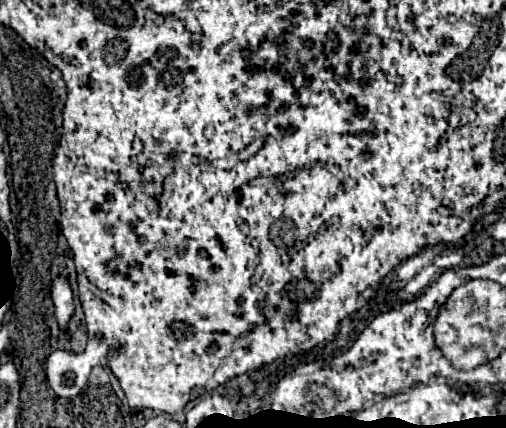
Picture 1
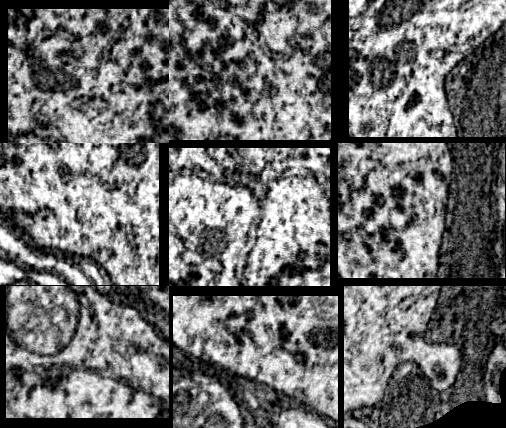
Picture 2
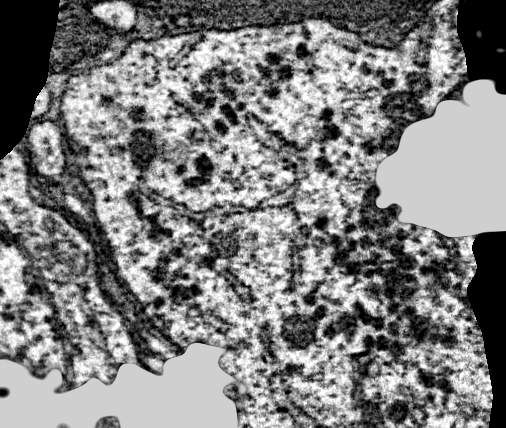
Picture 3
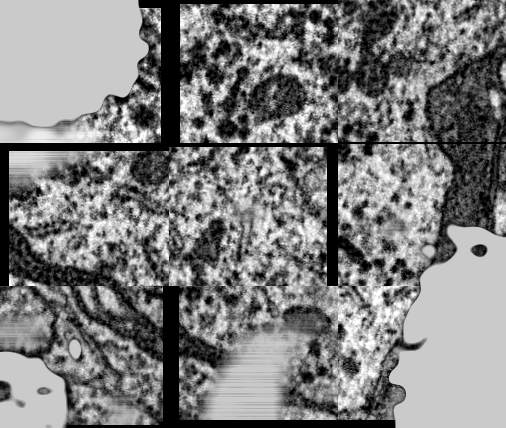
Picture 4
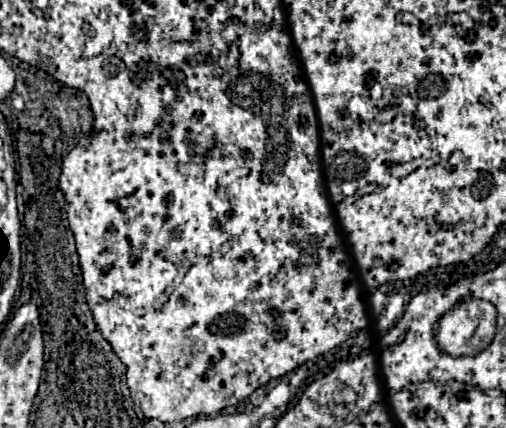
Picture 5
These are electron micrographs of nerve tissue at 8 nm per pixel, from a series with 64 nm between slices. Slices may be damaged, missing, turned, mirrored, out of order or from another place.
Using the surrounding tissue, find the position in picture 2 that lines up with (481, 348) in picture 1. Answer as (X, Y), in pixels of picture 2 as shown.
(35, 336)

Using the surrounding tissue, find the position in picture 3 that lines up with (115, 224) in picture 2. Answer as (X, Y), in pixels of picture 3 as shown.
(230, 341)

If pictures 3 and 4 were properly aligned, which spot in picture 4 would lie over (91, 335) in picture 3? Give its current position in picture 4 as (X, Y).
(110, 361)

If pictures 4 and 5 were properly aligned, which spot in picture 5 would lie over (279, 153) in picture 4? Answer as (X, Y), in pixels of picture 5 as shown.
(233, 144)

